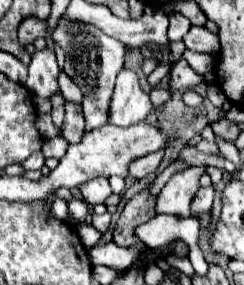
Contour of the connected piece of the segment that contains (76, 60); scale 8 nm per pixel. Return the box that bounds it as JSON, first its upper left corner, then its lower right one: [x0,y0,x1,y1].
[53,20,125,132]

